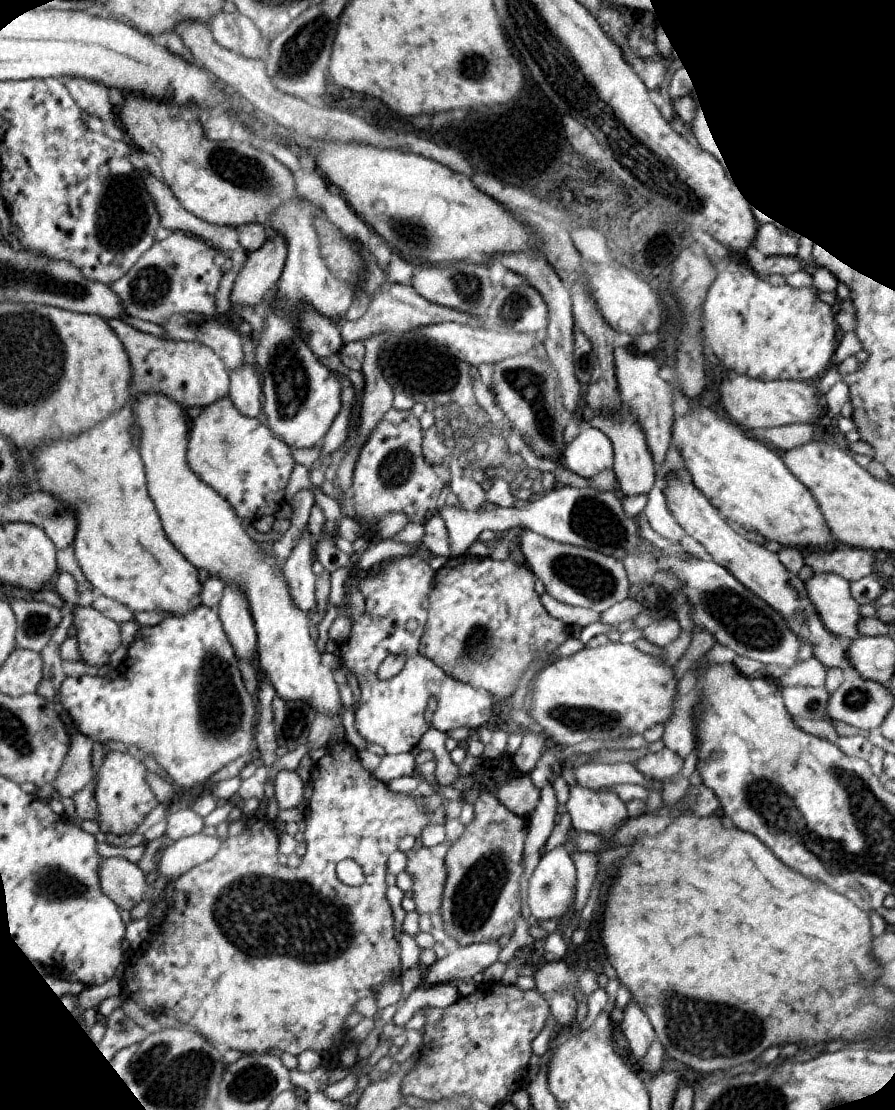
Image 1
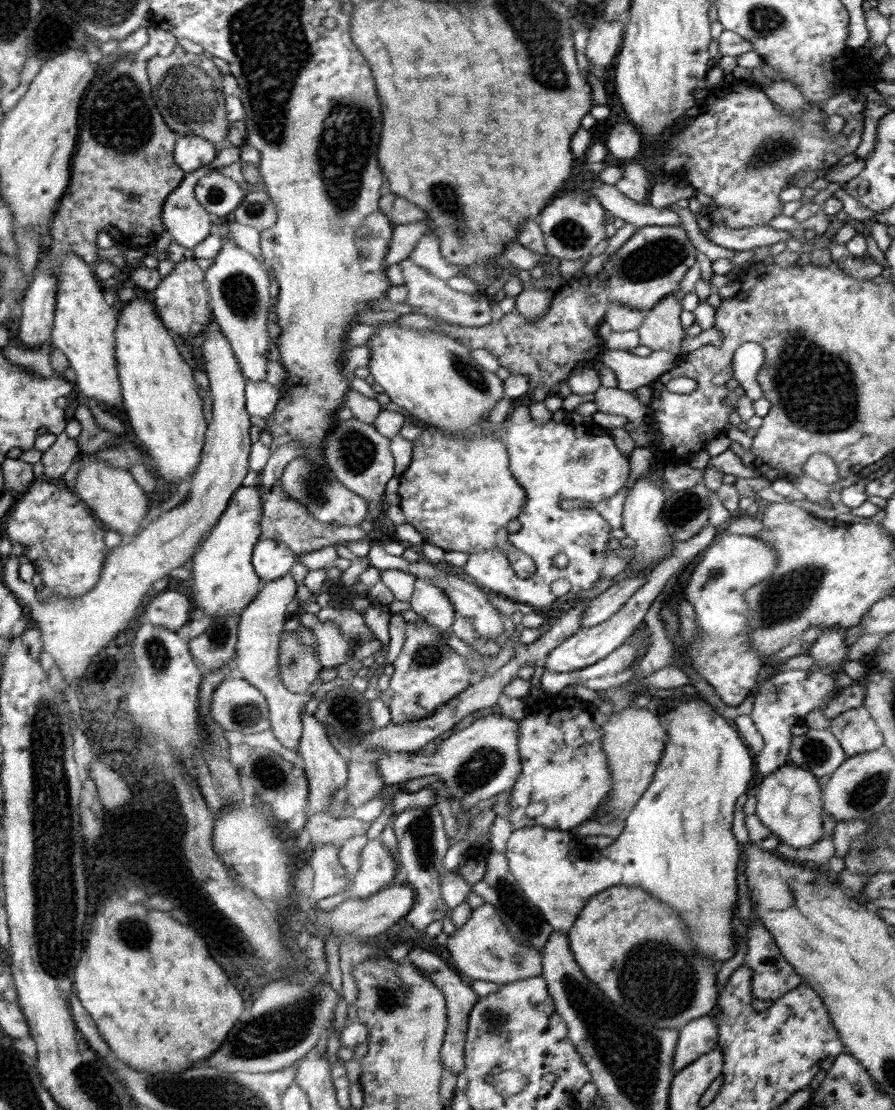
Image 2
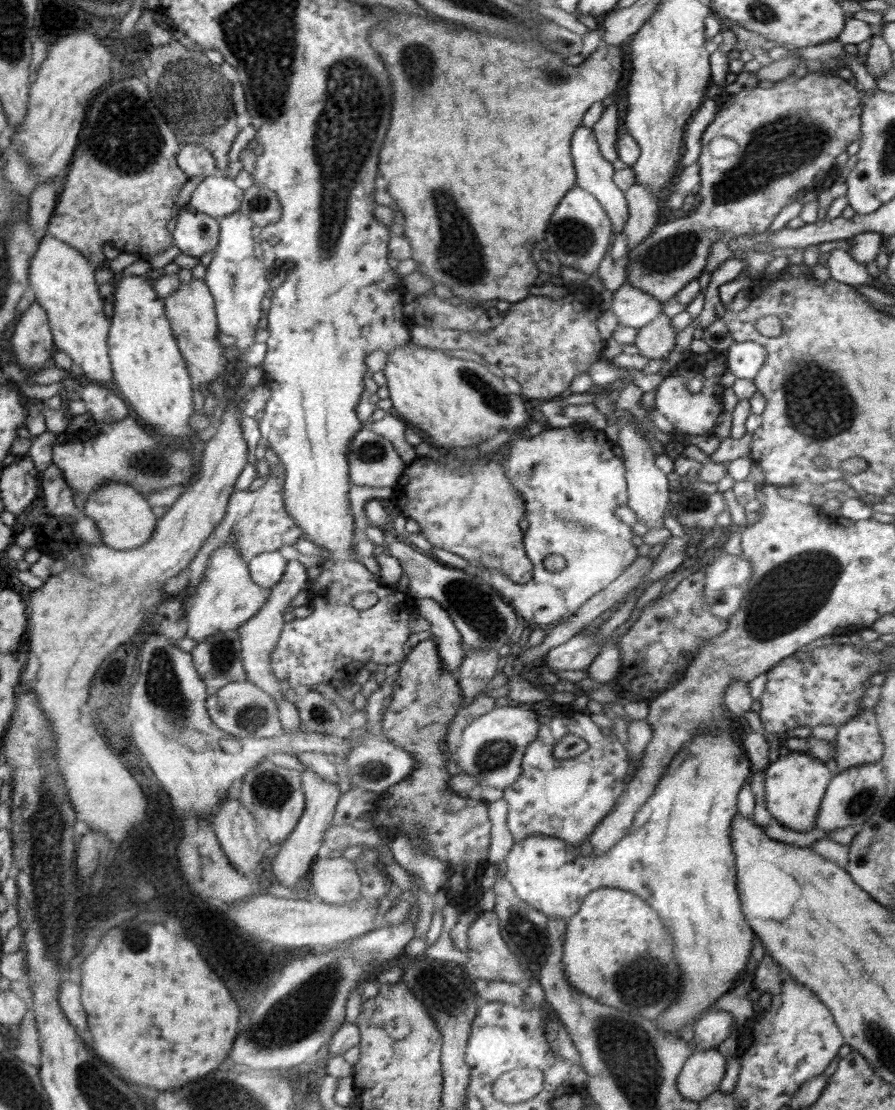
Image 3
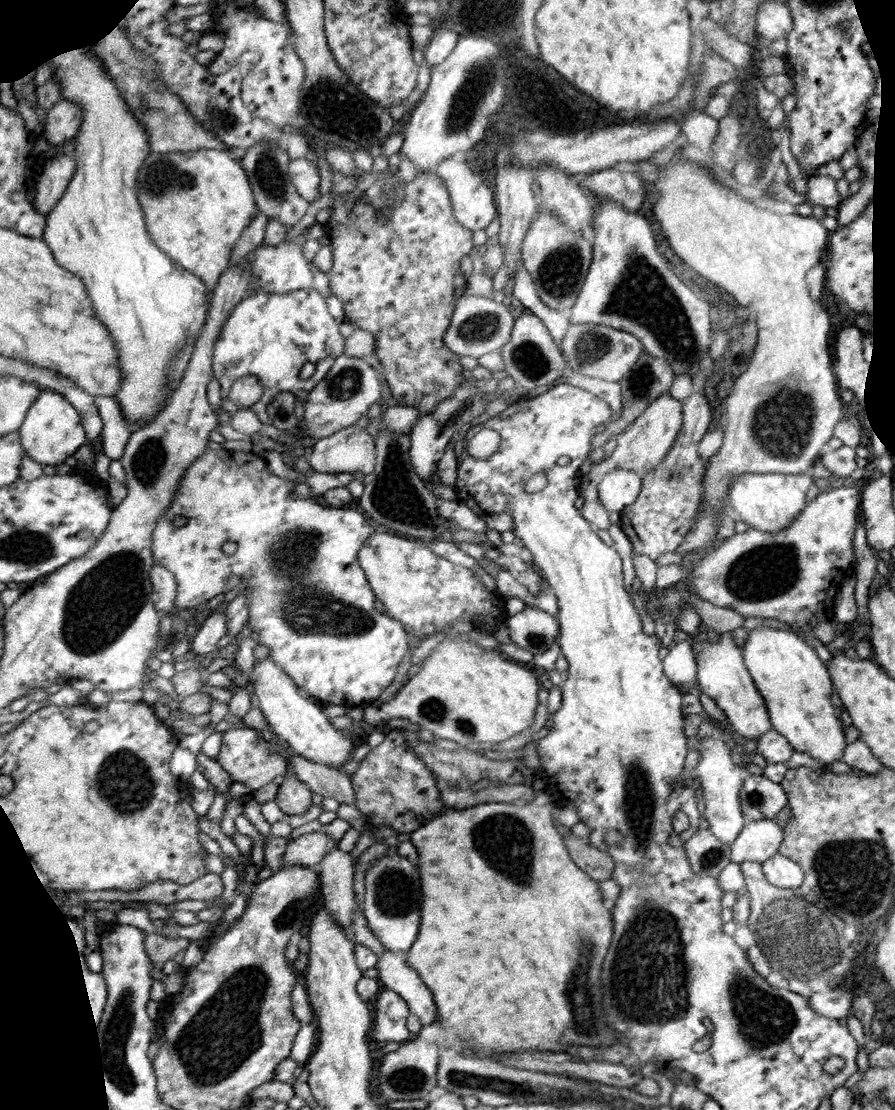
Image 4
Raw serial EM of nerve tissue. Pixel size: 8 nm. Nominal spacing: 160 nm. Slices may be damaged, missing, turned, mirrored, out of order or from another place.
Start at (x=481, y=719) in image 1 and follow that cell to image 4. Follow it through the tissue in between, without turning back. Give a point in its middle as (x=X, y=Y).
(x=309, y=602)

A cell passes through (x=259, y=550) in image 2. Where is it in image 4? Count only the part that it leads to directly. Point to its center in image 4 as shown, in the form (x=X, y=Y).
(x=617, y=490)

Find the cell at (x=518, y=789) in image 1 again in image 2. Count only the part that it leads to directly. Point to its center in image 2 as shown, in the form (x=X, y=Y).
(x=531, y=304)

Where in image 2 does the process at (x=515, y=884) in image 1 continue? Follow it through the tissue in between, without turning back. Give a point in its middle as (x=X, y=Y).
(x=653, y=263)

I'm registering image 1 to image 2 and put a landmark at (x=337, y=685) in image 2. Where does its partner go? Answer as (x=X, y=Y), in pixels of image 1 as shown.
(x=455, y=385)

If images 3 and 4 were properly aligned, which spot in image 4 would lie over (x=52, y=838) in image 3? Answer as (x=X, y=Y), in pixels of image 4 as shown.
(x=762, y=184)

